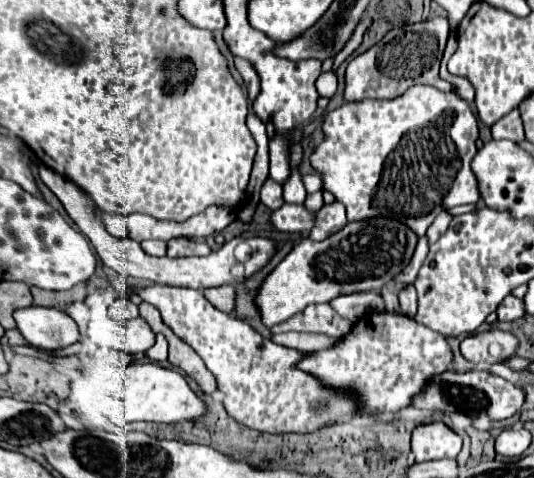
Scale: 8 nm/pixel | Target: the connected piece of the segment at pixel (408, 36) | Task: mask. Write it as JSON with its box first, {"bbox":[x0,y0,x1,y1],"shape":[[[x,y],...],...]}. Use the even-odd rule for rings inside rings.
{"bbox":[345,16,453,100],"shape":[[[437,16],[427,22],[409,24],[405,28],[391,30],[379,44],[369,48],[365,54],[353,58],[345,70],[345,100],[365,100],[379,98],[391,100],[401,96],[407,88],[415,84],[429,84],[443,92],[451,92],[453,86],[439,78],[439,60],[443,56],[443,48],[449,36],[449,18]],[[421,46],[421,54],[419,54]]]}

